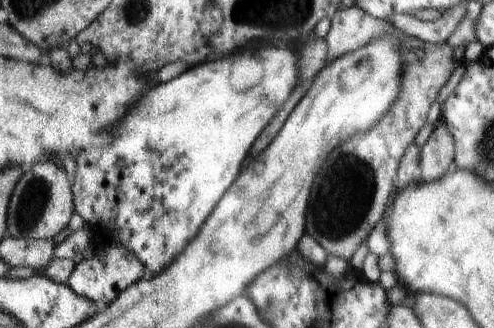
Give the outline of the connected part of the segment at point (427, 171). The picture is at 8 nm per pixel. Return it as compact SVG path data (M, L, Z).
M440 119L420 149L421 174L417 181L437 180L447 174L455 167L454 156L453 135L444 121Z

